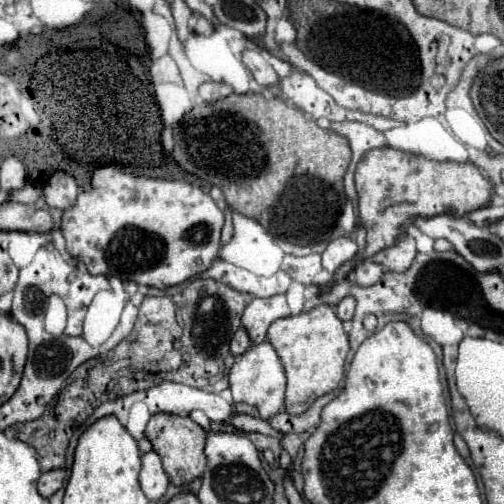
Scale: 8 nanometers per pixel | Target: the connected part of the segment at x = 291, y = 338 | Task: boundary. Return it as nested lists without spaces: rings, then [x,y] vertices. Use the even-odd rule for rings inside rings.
[[[317,305],[311,311],[277,319],[269,327],[267,339],[281,357],[287,373],[285,411],[289,415],[305,413],[315,399],[339,387],[343,379],[345,357],[349,353],[349,337],[331,305]]]

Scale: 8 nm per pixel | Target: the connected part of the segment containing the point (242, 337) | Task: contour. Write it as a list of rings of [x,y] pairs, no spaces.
[[[241,327],[241,329],[235,333],[233,341],[231,341],[231,353],[233,353],[235,357],[239,357],[239,355],[243,355],[251,345],[253,345],[251,337],[249,337],[247,331]]]

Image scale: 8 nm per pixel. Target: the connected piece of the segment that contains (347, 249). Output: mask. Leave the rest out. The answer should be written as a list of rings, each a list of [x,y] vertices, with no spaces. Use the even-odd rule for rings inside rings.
[[[347,235],[345,237],[337,237],[323,251],[323,269],[335,273],[345,261],[355,259],[357,253],[359,253],[359,247],[357,247],[357,243],[351,237],[347,237]]]

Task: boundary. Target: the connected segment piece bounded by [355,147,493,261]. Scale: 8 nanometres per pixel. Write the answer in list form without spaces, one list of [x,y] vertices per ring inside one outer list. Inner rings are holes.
[[[379,147],[365,153],[355,171],[355,187],[359,193],[359,217],[367,229],[367,245],[359,261],[377,253],[377,249],[385,249],[385,245],[393,245],[415,217],[431,217],[445,213],[445,209],[465,215],[483,207],[493,191],[487,177],[483,177],[473,163],[433,161],[421,155],[417,159],[413,153],[393,147]],[[379,217],[381,221],[377,221]]]

